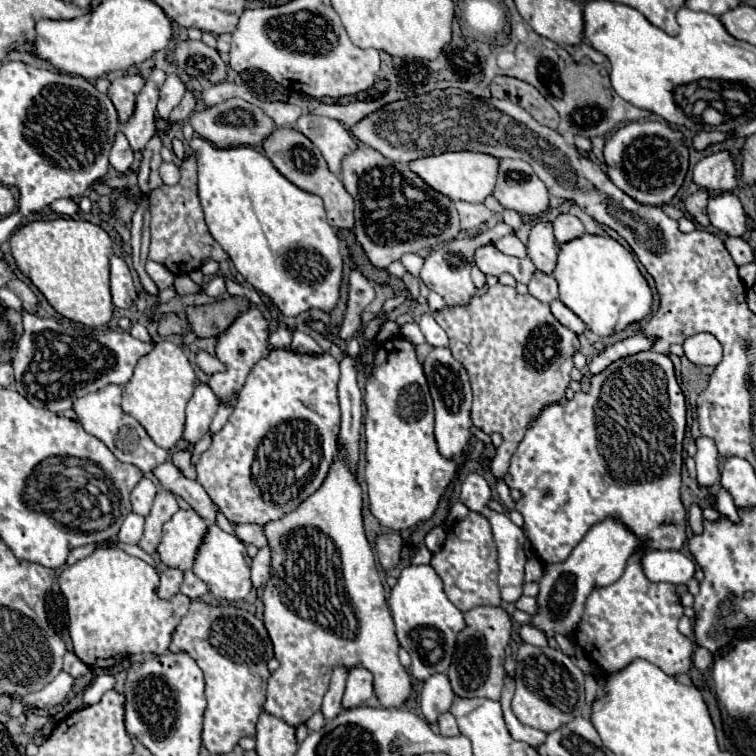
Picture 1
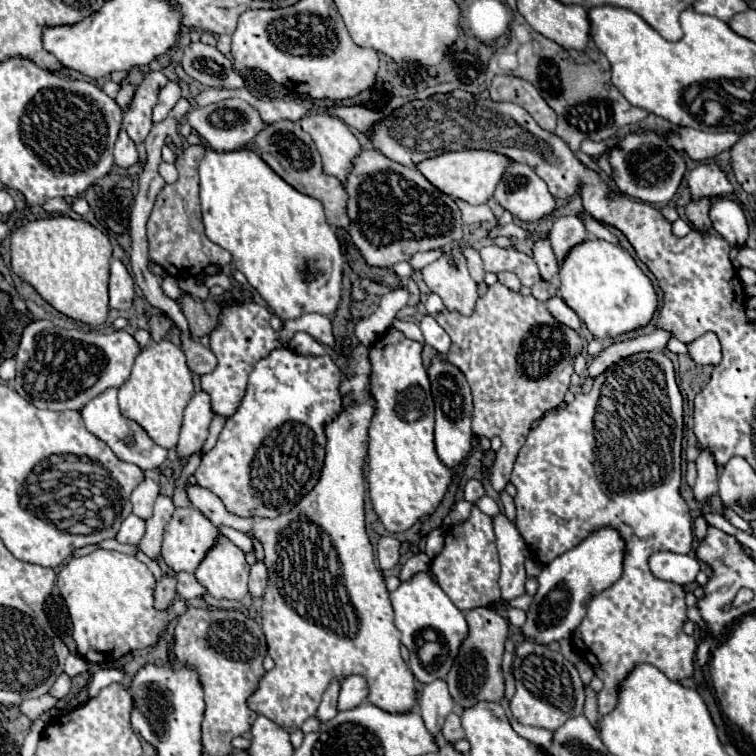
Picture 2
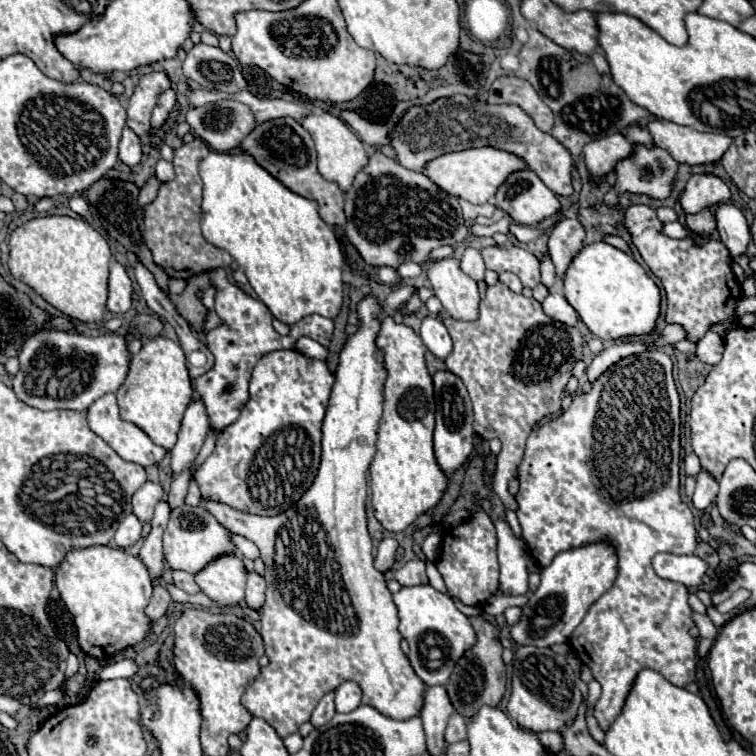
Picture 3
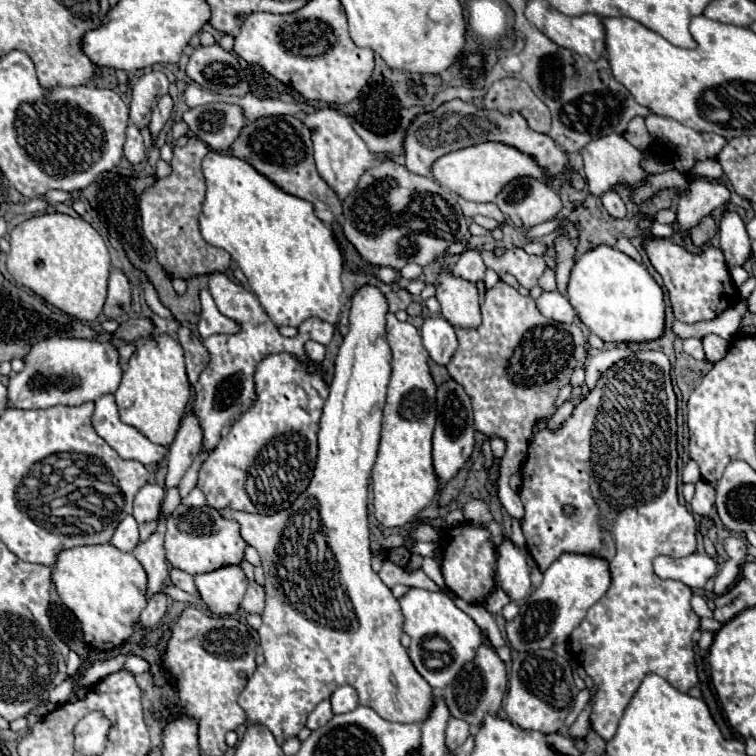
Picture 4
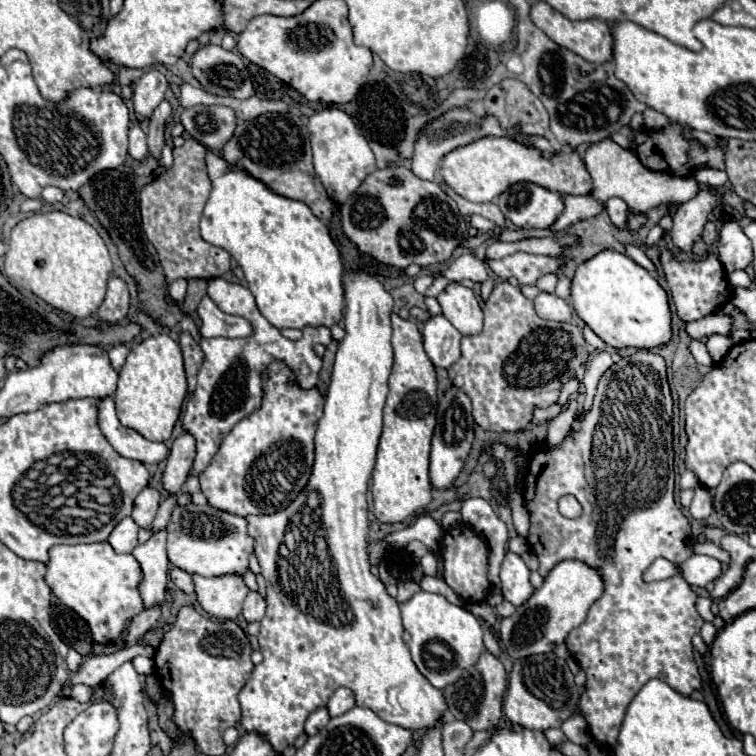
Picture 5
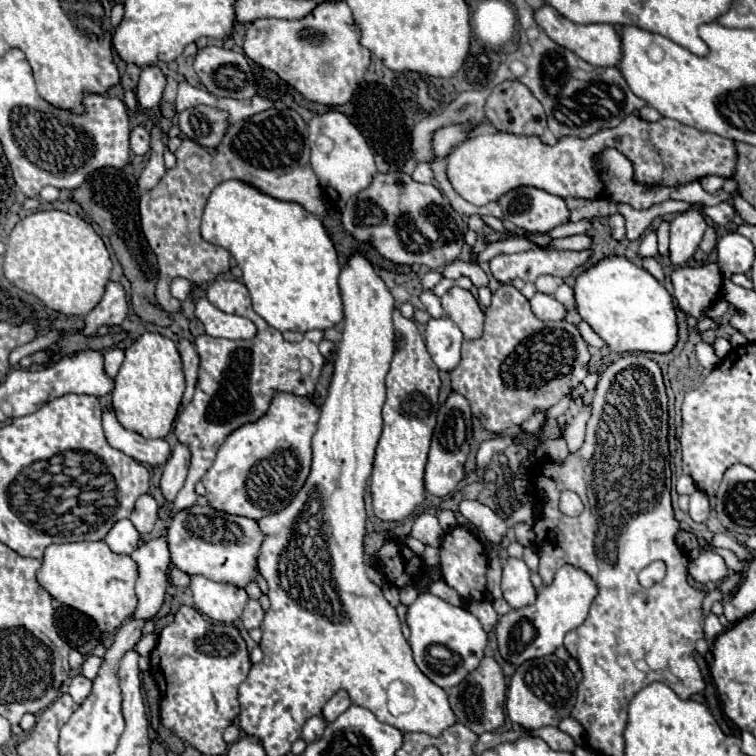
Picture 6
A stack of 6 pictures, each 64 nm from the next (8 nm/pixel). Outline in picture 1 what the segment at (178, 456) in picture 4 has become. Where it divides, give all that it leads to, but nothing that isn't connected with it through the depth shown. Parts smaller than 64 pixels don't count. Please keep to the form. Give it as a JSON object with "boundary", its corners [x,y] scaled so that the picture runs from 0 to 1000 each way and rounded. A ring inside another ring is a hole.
{"boundary":[[[267,505],[259,511],[257,524],[249,532],[246,540],[246,566],[243,566],[243,582],[249,582],[251,587],[259,587],[267,574],[278,566],[278,558],[288,542],[291,532],[283,524],[280,513]]]}

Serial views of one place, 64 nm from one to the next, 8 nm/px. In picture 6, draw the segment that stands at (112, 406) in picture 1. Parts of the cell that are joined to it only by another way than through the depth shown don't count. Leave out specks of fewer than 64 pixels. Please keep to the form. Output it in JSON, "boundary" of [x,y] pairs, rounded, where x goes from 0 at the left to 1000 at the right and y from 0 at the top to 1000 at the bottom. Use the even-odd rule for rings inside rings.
{"boundary":[[[151,542],[135,545],[135,563],[148,593],[169,601],[188,614],[217,614],[225,606],[225,590],[220,582],[196,582],[183,571],[167,569],[151,550]]]}

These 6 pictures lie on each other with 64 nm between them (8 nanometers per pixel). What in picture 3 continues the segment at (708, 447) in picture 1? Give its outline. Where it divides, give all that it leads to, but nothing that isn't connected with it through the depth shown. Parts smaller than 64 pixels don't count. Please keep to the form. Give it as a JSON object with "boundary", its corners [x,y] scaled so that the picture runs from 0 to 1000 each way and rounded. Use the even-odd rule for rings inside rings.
{"boundary":[[[926,622],[921,627],[921,651],[915,656],[918,669],[926,672],[926,675],[934,675],[947,661],[947,653],[950,653],[950,638],[947,638],[947,632],[939,624]]]}

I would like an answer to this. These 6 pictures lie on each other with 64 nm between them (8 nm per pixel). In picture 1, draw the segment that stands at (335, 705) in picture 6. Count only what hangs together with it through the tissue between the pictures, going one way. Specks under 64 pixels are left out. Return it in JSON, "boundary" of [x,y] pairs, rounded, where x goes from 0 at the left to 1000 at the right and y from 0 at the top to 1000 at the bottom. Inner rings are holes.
{"boundary":[[[468,881],[460,892],[452,934],[458,939],[471,937],[471,934],[479,934],[479,929],[489,926],[492,921],[495,921],[495,897],[489,894],[489,889],[484,884]]]}

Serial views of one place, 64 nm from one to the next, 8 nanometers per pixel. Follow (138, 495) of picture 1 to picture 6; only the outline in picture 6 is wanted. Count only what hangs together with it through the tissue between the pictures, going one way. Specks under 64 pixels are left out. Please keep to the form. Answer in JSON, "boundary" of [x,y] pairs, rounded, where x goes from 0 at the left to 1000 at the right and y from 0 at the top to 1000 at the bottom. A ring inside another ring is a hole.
{"boundary":[[[188,653],[183,661],[180,661],[180,669],[177,669],[177,677],[172,683],[175,693],[180,696],[180,701],[185,706],[196,706],[204,696],[209,685],[209,667],[204,661],[201,653]]]}

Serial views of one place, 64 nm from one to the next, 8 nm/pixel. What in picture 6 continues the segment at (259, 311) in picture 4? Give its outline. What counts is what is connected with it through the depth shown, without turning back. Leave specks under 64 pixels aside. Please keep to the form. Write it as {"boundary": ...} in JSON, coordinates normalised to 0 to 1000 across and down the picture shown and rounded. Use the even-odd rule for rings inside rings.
{"boundary":[[[283,370],[275,384],[272,394],[299,415],[315,415],[331,421],[341,439],[333,450],[299,450],[299,447],[280,447],[280,444],[262,444],[257,458],[265,468],[265,489],[262,489],[262,508],[254,532],[235,548],[233,553],[233,577],[243,585],[254,598],[254,611],[249,622],[249,632],[235,651],[233,661],[228,664],[228,680],[235,675],[251,672],[259,664],[257,640],[272,627],[280,616],[288,590],[296,579],[310,571],[315,563],[325,558],[341,556],[357,529],[360,521],[368,516],[389,519],[394,524],[413,521],[429,484],[429,471],[421,466],[421,455],[429,450],[426,437],[410,437],[402,442],[397,452],[381,452],[365,434],[357,434],[352,423],[347,423],[333,402],[328,381],[312,370]],[[402,479],[407,487],[402,489]]]}

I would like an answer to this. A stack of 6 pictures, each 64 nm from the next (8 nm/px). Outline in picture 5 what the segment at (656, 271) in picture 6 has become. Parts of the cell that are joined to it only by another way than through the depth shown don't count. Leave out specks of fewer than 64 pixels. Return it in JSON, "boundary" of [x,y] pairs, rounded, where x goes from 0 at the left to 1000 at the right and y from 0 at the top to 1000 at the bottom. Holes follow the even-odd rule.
{"boundary":[[[829,323],[827,325],[828,336],[836,341],[841,348],[847,349],[851,354],[860,360],[866,360],[868,353],[853,335],[843,325]]]}

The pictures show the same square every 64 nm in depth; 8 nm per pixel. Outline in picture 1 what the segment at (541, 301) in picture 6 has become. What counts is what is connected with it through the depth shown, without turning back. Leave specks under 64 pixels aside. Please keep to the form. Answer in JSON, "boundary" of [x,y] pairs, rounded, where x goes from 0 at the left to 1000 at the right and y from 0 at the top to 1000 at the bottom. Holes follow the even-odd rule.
{"boundary":[[[733,397],[733,399],[728,402],[728,407],[730,407],[730,415],[735,418],[735,423],[738,423],[743,431],[754,434],[754,437],[762,439],[762,442],[770,442],[770,439],[775,437],[775,429],[772,429],[757,410],[751,410],[741,397]]]}

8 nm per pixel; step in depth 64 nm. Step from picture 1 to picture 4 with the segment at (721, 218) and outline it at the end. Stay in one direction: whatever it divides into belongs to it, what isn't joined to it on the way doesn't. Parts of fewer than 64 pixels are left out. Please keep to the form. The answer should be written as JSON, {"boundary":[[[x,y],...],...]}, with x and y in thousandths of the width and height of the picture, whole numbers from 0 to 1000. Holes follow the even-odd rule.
{"boundary":[[[963,275],[955,280],[950,312],[963,352],[981,352],[984,344],[992,341],[992,315],[987,307],[987,296],[976,280]]]}

